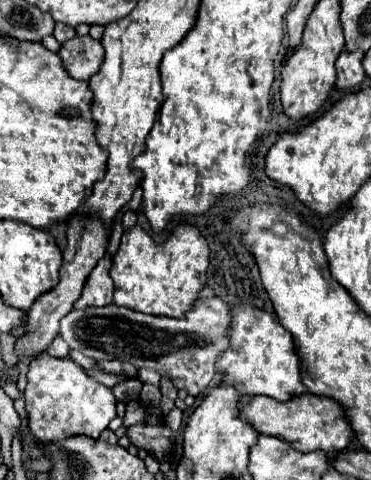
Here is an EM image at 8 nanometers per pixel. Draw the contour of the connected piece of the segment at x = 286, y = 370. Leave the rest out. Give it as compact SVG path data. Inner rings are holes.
M250 302L236 304L230 312L230 348L224 350L216 360L216 372L220 374L222 384L236 388L240 394L266 394L280 402L304 394L306 386L302 384L298 354L290 332L282 328L268 312Z

